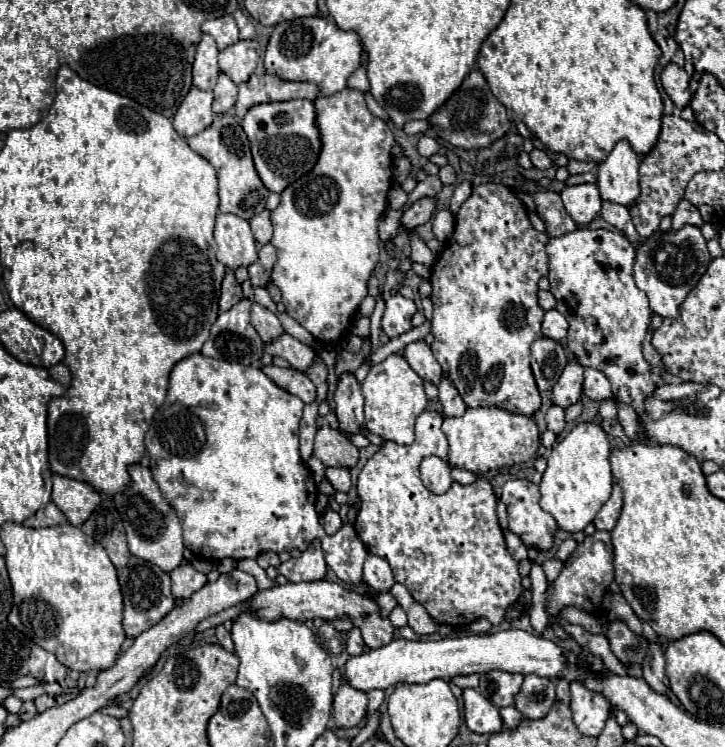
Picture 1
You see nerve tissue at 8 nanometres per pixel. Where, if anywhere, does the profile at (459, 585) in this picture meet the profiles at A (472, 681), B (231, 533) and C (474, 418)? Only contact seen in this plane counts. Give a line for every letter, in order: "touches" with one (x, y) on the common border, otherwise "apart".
A: apart
B: touches (360, 538)
C: touches (445, 438)

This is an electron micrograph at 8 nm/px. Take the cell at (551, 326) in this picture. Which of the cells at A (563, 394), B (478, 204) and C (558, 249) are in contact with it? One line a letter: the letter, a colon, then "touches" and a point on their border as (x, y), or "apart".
A: apart
B: touches (541, 323)
C: touches (567, 322)

